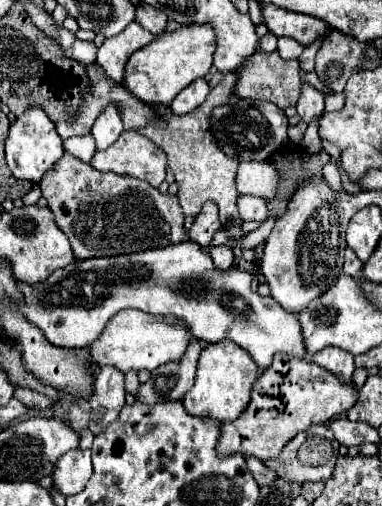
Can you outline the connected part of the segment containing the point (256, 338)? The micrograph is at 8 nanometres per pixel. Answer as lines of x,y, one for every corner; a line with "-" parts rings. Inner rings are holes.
184,240
178,244
144,250
128,256
76,260
70,266
50,274
50,278
42,282
42,286
26,286
24,282
18,282
18,286
26,298
26,306
22,306
22,312
26,312
30,322
34,322
46,334
48,342
52,342
54,346
62,346
62,348
90,346
94,340
102,336
102,330
118,312
126,308
136,308
150,314
172,314
176,318
182,318
184,322
190,322
192,334
198,340
206,340
208,344
232,340
242,350
246,350
256,362
256,366
260,368
268,368
272,364
274,354
278,352
286,352
300,360
308,360
298,316
294,312
284,310
272,296
262,298
260,294
252,292
250,278
252,278
250,274
234,268
218,270
212,264
212,258
208,256
208,252
204,252
194,240

